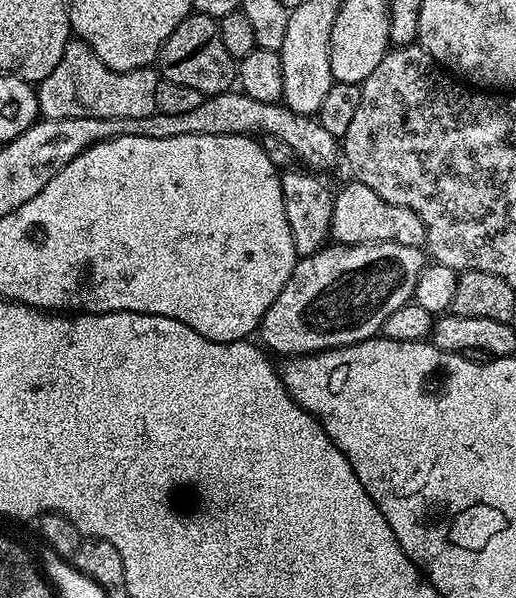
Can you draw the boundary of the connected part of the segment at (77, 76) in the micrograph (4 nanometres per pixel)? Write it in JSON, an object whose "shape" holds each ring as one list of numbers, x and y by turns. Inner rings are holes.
{"shape":[[74,38,67,44,56,70,48,78,37,81,38,111,45,119,60,118,148,118,158,111,156,106,156,86,160,77,153,67,137,68,131,72,117,72,104,62,88,47,83,40]]}

